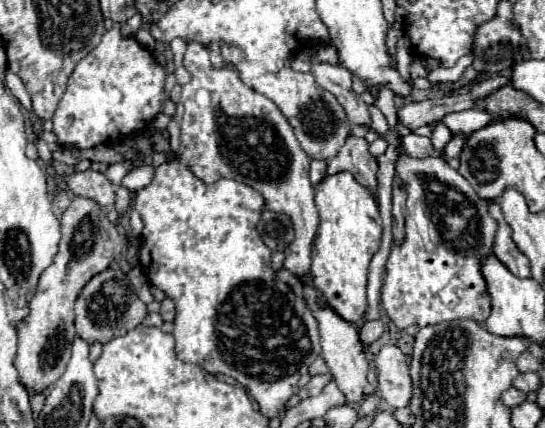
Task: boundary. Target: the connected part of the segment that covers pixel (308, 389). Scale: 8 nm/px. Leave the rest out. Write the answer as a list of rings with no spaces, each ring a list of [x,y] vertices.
[[[331,373],[311,377],[311,381],[309,381],[301,391],[299,391],[299,397],[301,397],[301,399],[305,399],[305,397],[313,397],[313,395],[321,393],[321,389],[323,389],[331,379],[333,379],[333,375],[331,375]]]

